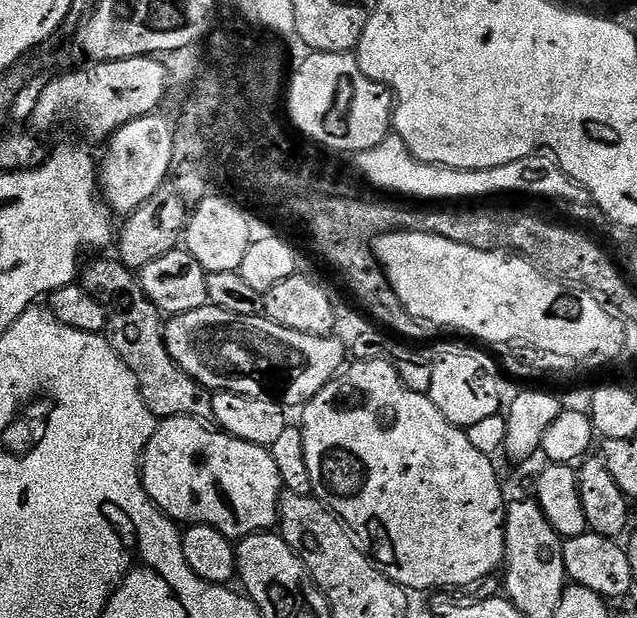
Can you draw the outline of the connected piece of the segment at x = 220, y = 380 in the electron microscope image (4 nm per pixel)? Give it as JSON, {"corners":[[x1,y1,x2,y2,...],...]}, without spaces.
{"corners":[[210,305,193,309,189,313,170,316,166,320,163,336,173,361,177,361,177,365,181,365,181,369,185,369,189,377,193,377,208,391,232,391,238,395,245,395,248,399,266,397,274,399,287,409,302,408,304,403,317,397,317,393,321,393,321,389,329,385,331,378,343,370,343,358,347,355,342,341,335,339,336,337,297,333,293,329,277,325,267,318,266,314,237,317,237,313,229,313,225,309]]}

